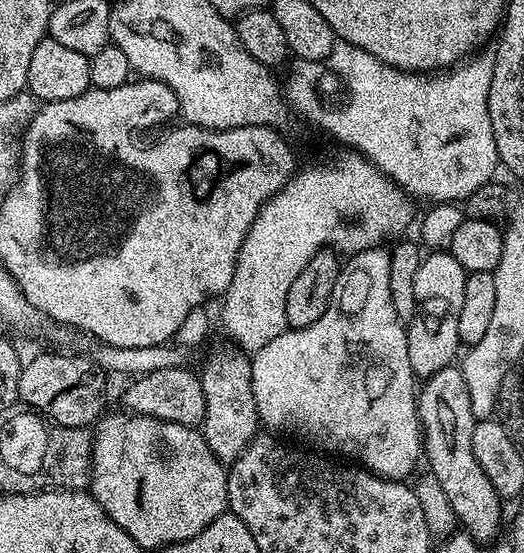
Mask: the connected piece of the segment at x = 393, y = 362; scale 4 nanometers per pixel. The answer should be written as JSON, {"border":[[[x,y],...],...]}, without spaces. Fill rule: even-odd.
{"border":[[[386,246],[370,247],[364,251],[356,251],[351,259],[342,264],[339,276],[333,285],[333,293],[329,301],[329,309],[321,313],[318,321],[308,327],[292,327],[273,337],[269,345],[265,345],[260,351],[254,352],[251,361],[253,373],[253,401],[257,401],[257,413],[259,422],[264,428],[272,432],[292,431],[299,439],[308,439],[315,448],[323,453],[336,451],[339,455],[348,455],[356,459],[356,464],[362,465],[366,470],[382,479],[406,480],[407,474],[421,463],[421,424],[419,421],[419,409],[417,406],[417,377],[409,365],[409,349],[407,348],[407,328],[397,317],[397,309],[393,309],[393,293],[389,293],[389,269],[391,268],[391,253]]]}

